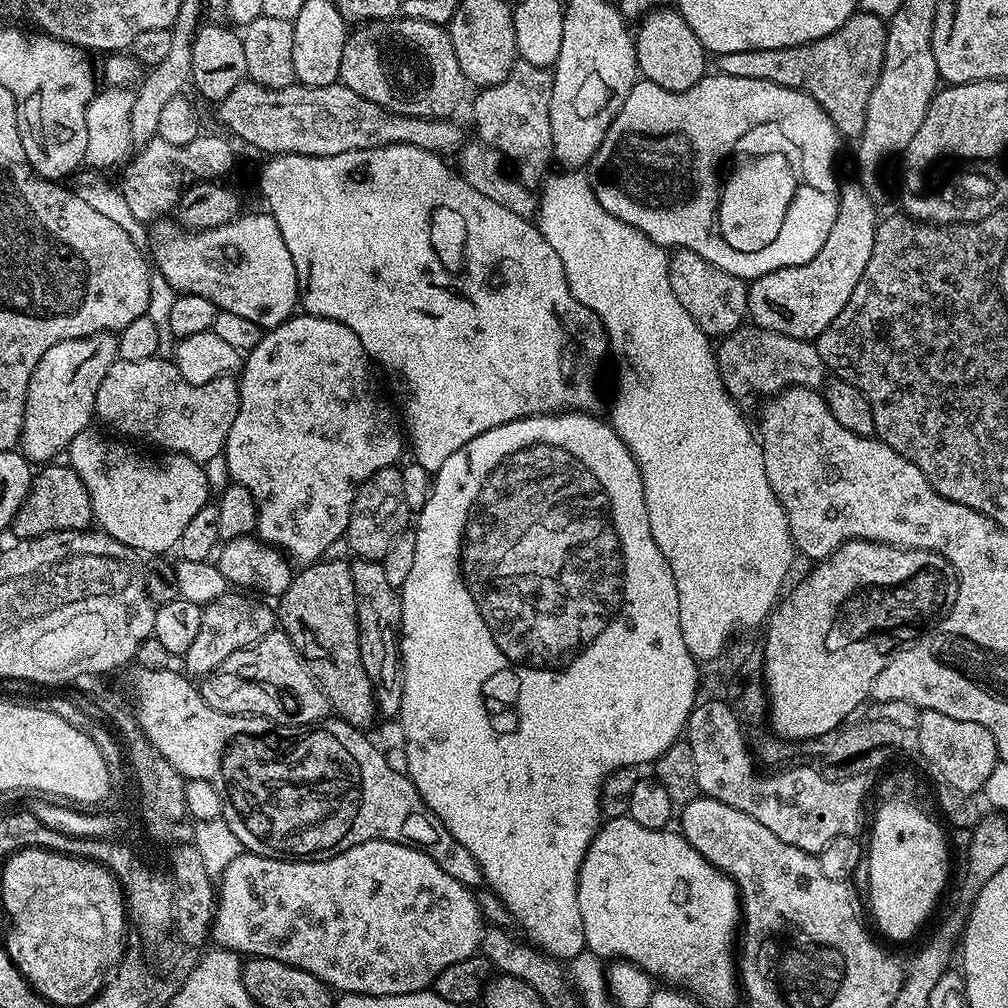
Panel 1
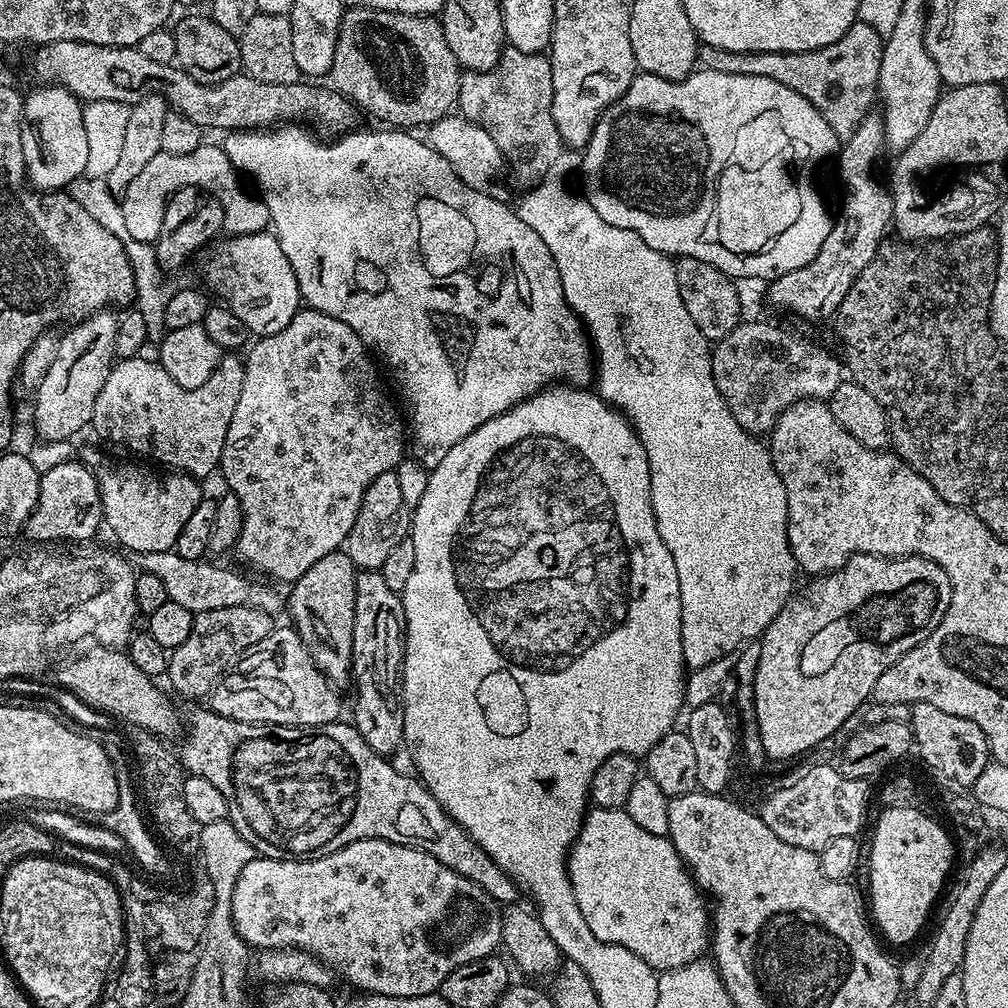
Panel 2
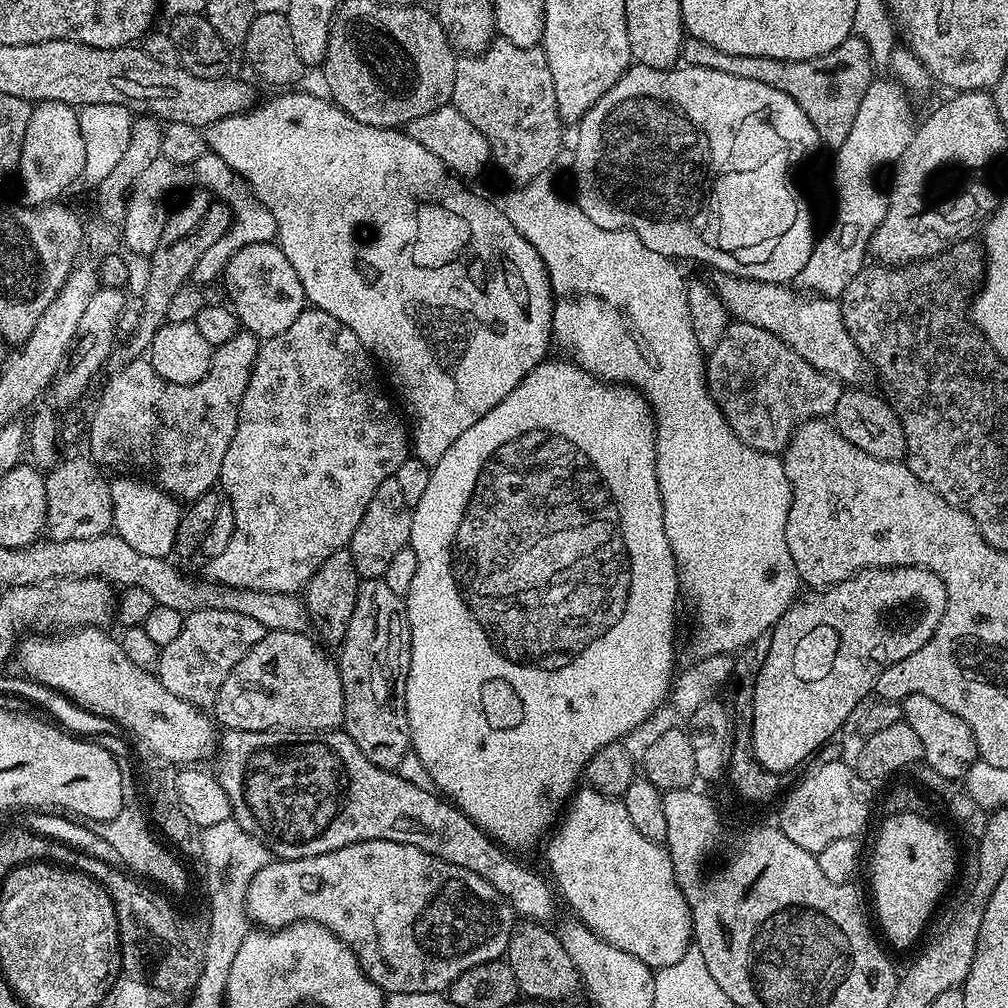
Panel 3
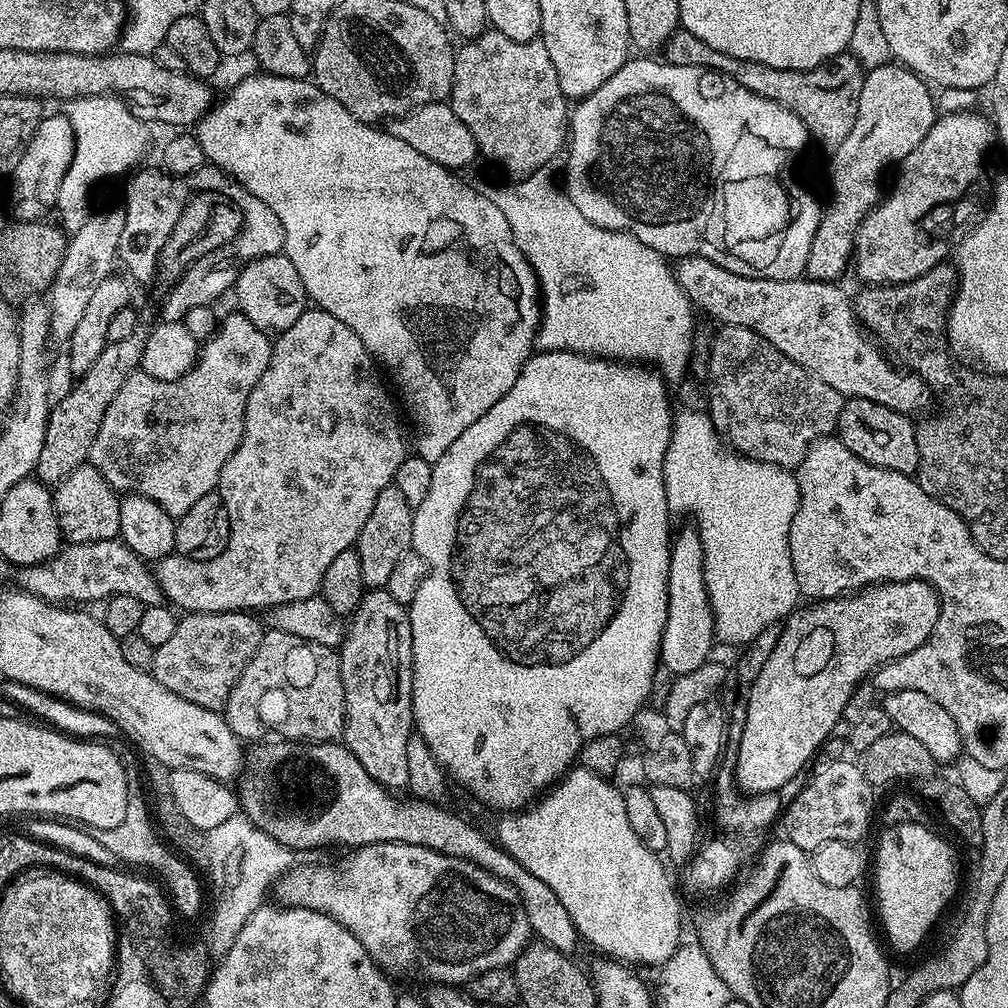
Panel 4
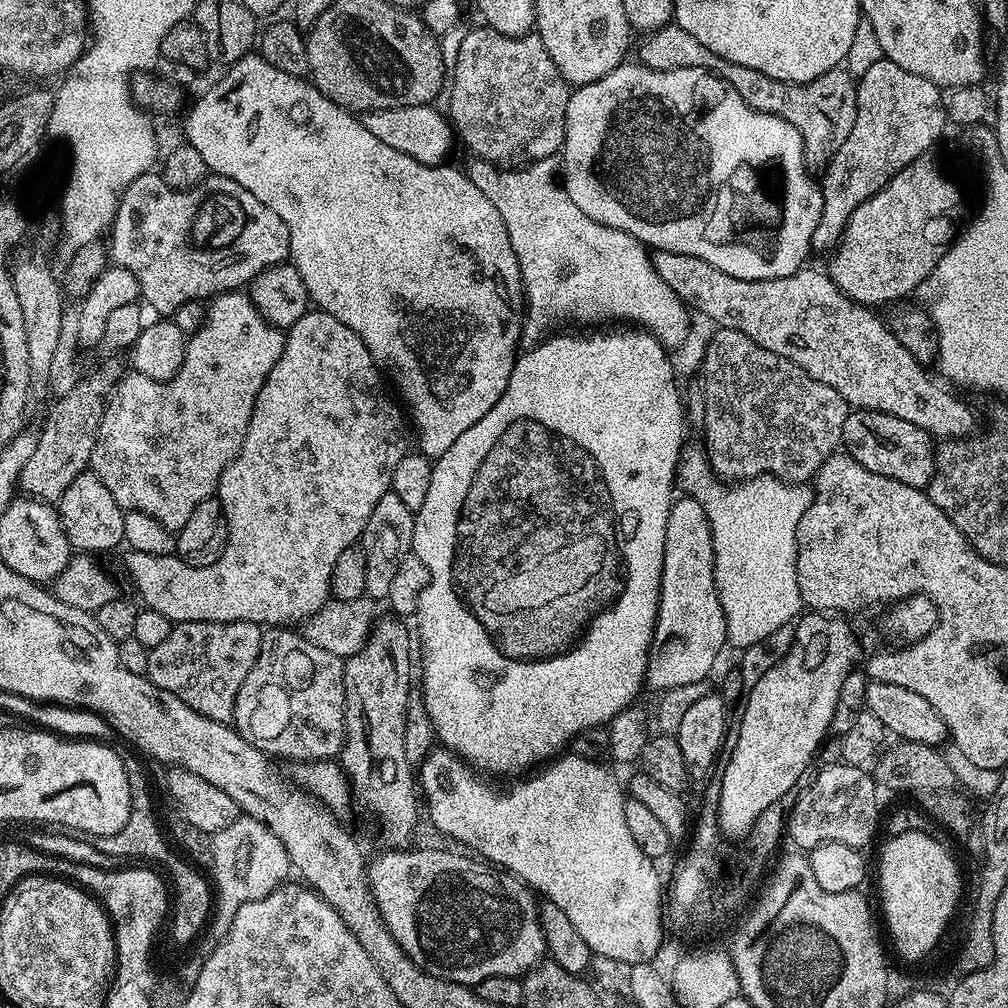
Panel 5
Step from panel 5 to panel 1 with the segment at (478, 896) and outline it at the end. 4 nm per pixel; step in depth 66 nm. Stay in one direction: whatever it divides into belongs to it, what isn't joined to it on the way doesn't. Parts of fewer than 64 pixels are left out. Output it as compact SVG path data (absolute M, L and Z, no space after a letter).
M371 840L370 842L362 842L350 846L350 850L342 850L337 856L328 856L324 860L275 860L269 856L256 856L252 852L244 852L238 858L234 858L230 862L230 866L226 866L224 872L218 876L218 895L214 900L214 915L210 925L210 936L219 947L230 951L243 954L245 957L265 956L266 958L274 958L278 962L286 962L295 968L306 970L310 974L314 974L321 982L327 984L329 988L340 994L349 992L357 992L363 996L393 996L394 994L414 994L415 992L423 992L431 989L436 983L438 974L442 974L442 970L446 970L446 966L454 966L454 962L462 962L466 958L477 955L480 940L484 937L484 929L486 921L480 914L478 902L473 896L473 889L467 888L462 882L458 882L458 878L450 878L450 874L446 874L446 870L442 870L442 866L438 866L438 862L434 862L434 858L430 858L422 850L417 848L408 848L405 844L395 844L389 840Z

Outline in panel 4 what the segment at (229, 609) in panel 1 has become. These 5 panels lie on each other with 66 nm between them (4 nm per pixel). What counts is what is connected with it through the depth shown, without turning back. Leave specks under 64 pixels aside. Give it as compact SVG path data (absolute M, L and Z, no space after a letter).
M190 612L176 622L174 635L152 654L153 676L166 690L174 690L186 702L194 702L206 710L220 712L228 704L230 690L238 682L242 670L258 650L266 631L250 612Z

